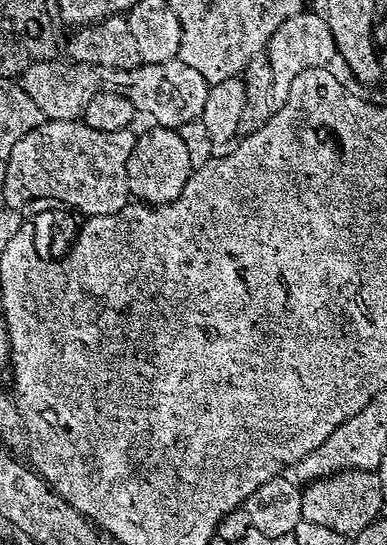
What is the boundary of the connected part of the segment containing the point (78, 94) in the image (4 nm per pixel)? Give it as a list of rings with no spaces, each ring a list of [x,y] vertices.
[[[63,58],[37,62],[33,66],[29,66],[29,70],[23,72],[21,86],[25,90],[25,94],[29,94],[29,98],[42,110],[44,117],[48,120],[80,119],[91,99],[106,89],[108,92],[119,92],[122,96],[128,96],[133,102],[136,113],[143,115],[144,112],[145,115],[152,116],[155,119],[152,121],[158,127],[176,130],[182,124],[188,124],[202,117],[209,87],[207,80],[201,78],[201,74],[197,74],[197,70],[193,70],[193,66],[184,64],[178,59],[170,60],[167,64],[142,63],[139,67],[130,68],[126,72],[125,70],[117,70],[116,68],[95,68],[92,64],[77,64],[68,62]]]

